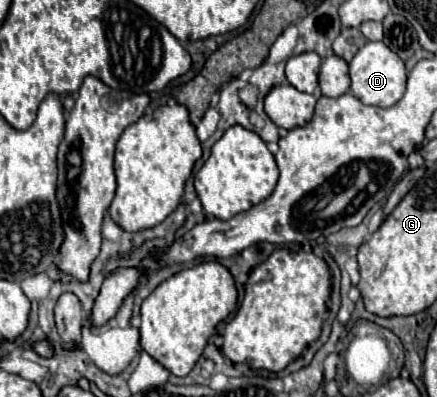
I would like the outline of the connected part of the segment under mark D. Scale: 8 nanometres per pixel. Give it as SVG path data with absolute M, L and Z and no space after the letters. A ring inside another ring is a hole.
M383 41L365 43L349 63L349 73L351 73L351 93L365 105L391 107L405 93L405 81L407 81L405 63L397 53L389 51L389 47L385 47Z

